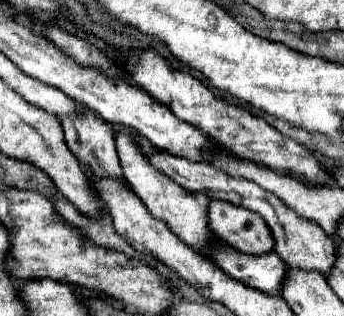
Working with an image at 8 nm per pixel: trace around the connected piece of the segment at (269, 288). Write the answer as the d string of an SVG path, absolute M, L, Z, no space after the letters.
M217 247L211 257L229 277L245 283L247 287L271 295L281 295L283 277L289 269L279 259L279 255L275 255L275 251L255 257L245 255L233 247Z

